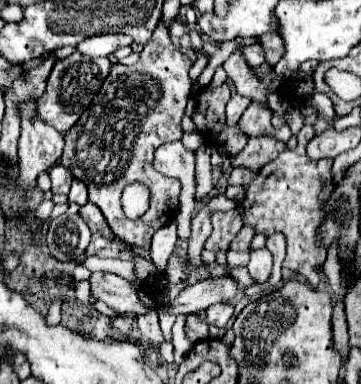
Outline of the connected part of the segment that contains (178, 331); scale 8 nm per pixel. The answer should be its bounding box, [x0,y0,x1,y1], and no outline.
[172,315,193,366]

